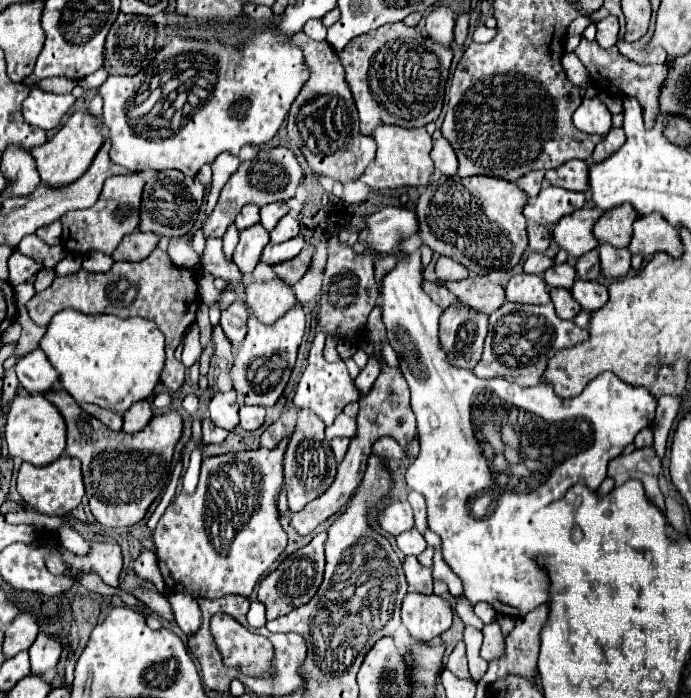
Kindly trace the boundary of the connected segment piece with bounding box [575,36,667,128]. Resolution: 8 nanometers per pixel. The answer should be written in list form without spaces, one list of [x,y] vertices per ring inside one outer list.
[[[581,36],[579,46],[575,48],[575,56],[583,62],[583,66],[589,70],[591,76],[591,84],[601,90],[601,92],[609,92],[611,96],[633,96],[639,100],[641,108],[645,110],[645,126],[653,128],[657,118],[659,118],[659,92],[667,80],[667,66],[641,66],[635,62],[627,62],[627,58],[623,58],[617,50],[617,46],[613,46],[615,50],[605,50],[597,44],[597,40],[589,42],[585,36]]]

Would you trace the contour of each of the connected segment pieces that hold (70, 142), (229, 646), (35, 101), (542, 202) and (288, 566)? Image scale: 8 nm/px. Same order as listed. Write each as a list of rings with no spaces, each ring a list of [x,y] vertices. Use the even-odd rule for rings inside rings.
[[[75,112],[67,120],[67,124],[51,140],[47,140],[43,146],[31,148],[31,156],[35,158],[37,172],[39,172],[39,178],[41,178],[43,184],[47,184],[51,188],[61,188],[61,186],[75,182],[77,178],[81,178],[85,174],[93,156],[97,154],[99,146],[105,140],[103,134],[99,132],[99,124],[101,122],[95,120],[91,114]]]
[[[218,613],[213,615],[210,622],[210,632],[215,638],[217,650],[223,658],[223,664],[227,668],[235,668],[245,676],[251,678],[273,678],[275,676],[275,668],[273,668],[273,658],[275,658],[275,650],[273,644],[261,636],[261,634],[253,634],[247,628],[243,627],[229,615]]]
[[[31,88],[31,94],[23,102],[23,118],[27,124],[43,130],[53,130],[55,126],[59,126],[61,118],[69,112],[73,104],[73,94],[51,94],[43,92],[41,88]]]
[[[545,186],[539,192],[539,196],[529,200],[523,214],[529,222],[553,226],[563,216],[583,208],[585,202],[587,202],[587,198],[583,192],[571,192],[571,190],[563,190],[557,186]]]
[[[319,532],[307,546],[295,550],[293,554],[289,554],[279,566],[277,570],[273,570],[259,586],[259,594],[257,598],[267,606],[267,620],[273,620],[277,616],[283,616],[287,612],[291,612],[291,608],[307,604],[319,590],[321,582],[323,582],[323,572],[325,572],[325,546],[327,540],[327,532]]]

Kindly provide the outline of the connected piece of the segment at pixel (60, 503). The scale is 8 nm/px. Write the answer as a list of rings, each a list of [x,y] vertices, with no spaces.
[[[61,456],[59,460],[51,462],[49,466],[31,466],[29,462],[23,462],[17,476],[17,490],[25,504],[29,504],[33,510],[47,514],[47,516],[65,516],[73,508],[77,508],[85,496],[83,476],[81,476],[81,462],[71,456]]]

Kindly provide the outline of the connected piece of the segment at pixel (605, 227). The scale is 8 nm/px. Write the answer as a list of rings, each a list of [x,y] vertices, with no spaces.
[[[621,204],[619,208],[607,210],[595,222],[595,238],[599,244],[611,244],[623,248],[629,244],[631,238],[631,224],[639,214],[631,208],[631,204]]]

